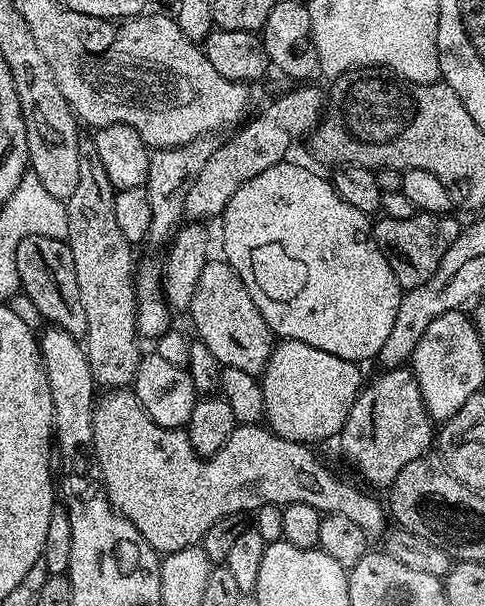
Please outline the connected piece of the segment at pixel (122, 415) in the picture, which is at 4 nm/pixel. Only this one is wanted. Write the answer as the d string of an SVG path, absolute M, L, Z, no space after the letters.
M131 388L114 389L105 392L103 396L97 400L96 409L92 413L92 426L94 427L94 461L98 466L99 472L102 474L104 489L108 493L110 503L119 511L126 519L130 519L130 523L134 523L134 527L138 527L138 531L142 535L142 539L146 543L150 543L150 547L155 549L157 553L163 555L165 553L173 553L174 551L182 551L191 545L199 546L203 542L206 531L210 531L210 527L214 527L214 523L218 523L218 519L229 517L235 513L245 515L251 514L257 509L261 509L264 505L286 506L292 505L296 501L298 503L310 503L310 507L319 509L321 514L337 513L338 515L346 515L346 519L351 519L353 523L358 523L358 527L362 527L362 531L369 539L383 538L386 530L390 525L390 517L386 512L385 506L380 505L368 493L359 493L352 485L347 485L340 477L335 477L314 454L311 453L307 444L299 441L291 441L290 439L282 439L279 435L272 432L271 429L263 424L258 425L241 425L237 424L236 429L228 436L226 443L213 457L199 457L197 453L190 447L190 439L184 429L171 429L170 427L162 427L158 423L154 423L154 419L150 419L150 415L146 415L146 411L142 407L142 403L136 397L135 392Z

